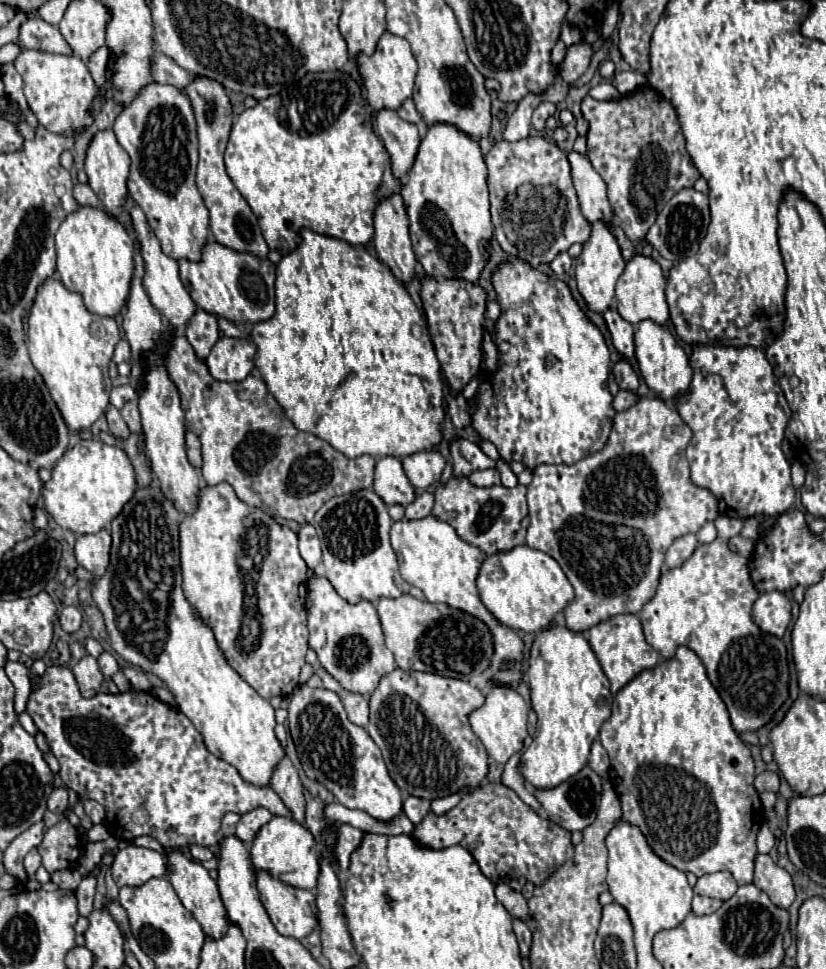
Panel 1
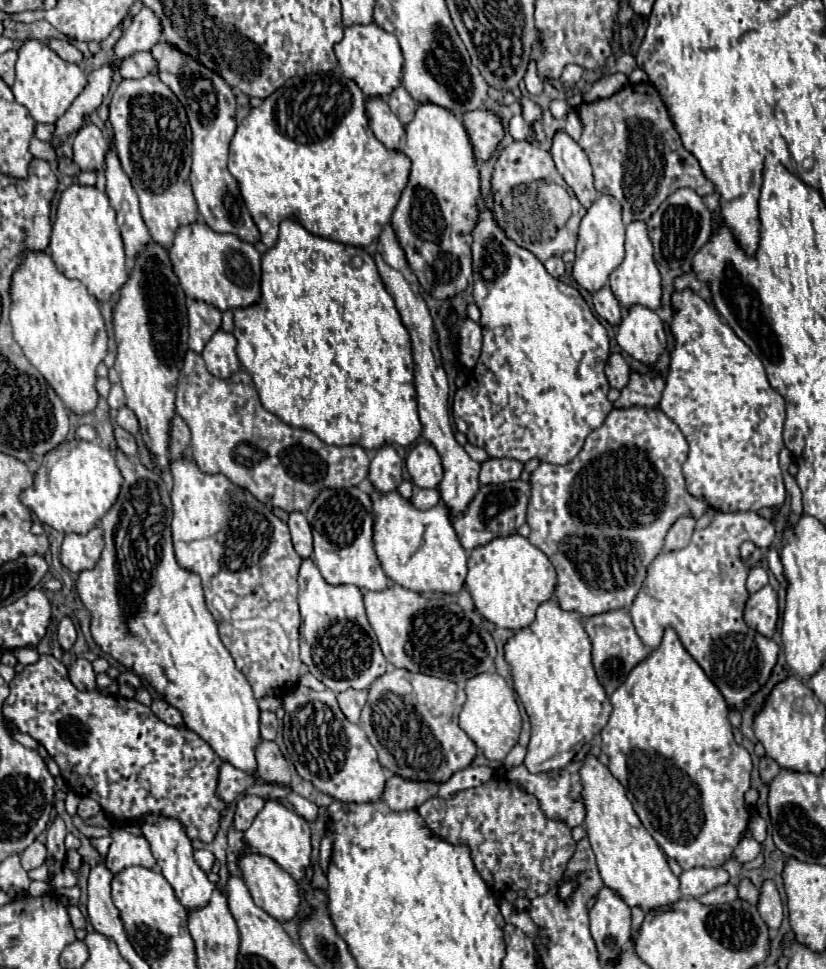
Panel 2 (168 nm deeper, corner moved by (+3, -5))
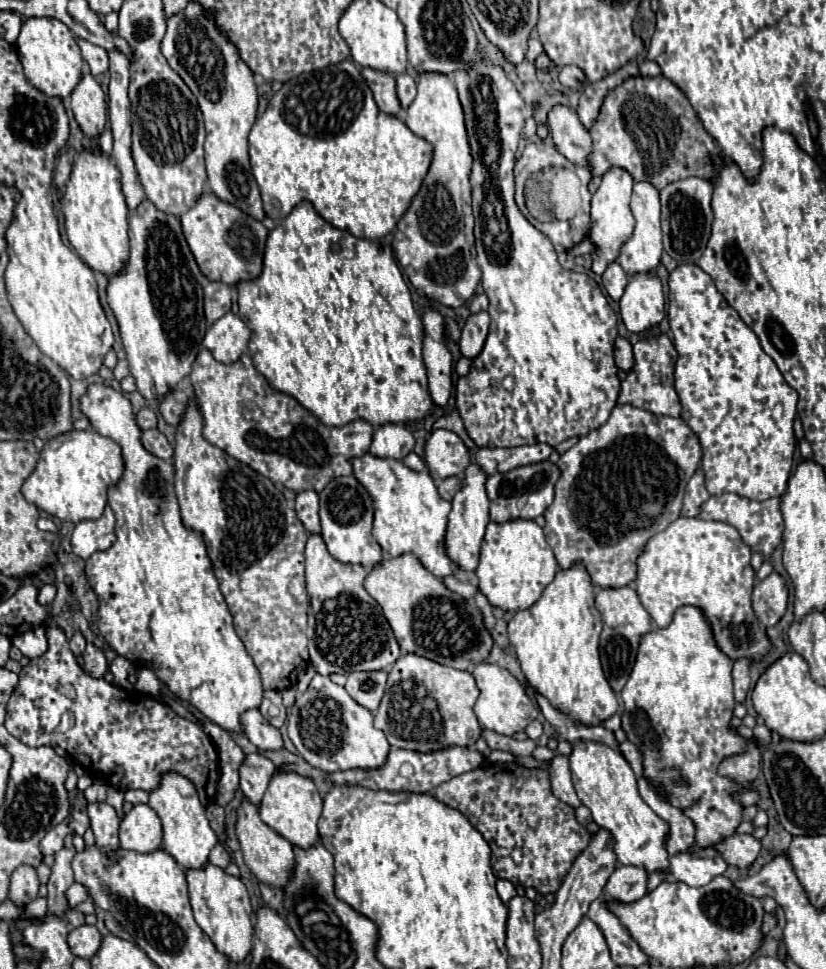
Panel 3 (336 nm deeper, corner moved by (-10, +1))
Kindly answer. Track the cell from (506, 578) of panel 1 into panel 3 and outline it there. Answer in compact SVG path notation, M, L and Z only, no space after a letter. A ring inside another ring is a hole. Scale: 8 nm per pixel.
M507 521L503 525L489 523L483 545L481 545L481 557L477 565L477 577L479 577L479 589L489 599L493 607L499 607L509 613L517 613L521 609L529 609L529 605L535 605L545 591L545 585L553 581L557 575L559 565L553 555L553 549L545 541L543 529L535 521Z

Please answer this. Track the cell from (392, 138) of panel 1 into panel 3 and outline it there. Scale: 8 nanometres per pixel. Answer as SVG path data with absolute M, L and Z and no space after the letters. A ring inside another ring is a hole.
M363 69L363 77L375 95L377 107L391 117L399 117L401 103L395 91L395 79L389 77L387 73L377 73L375 69Z

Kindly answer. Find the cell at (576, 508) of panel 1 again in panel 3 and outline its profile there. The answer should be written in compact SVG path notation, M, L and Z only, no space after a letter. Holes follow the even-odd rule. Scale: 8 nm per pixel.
M617 405L605 425L581 437L557 461L561 471L555 483L555 501L545 511L545 537L561 569L583 565L595 587L619 589L637 579L637 557L645 553L649 537L667 529L683 507L685 485L701 463L699 437L681 417L655 415L633 405Z

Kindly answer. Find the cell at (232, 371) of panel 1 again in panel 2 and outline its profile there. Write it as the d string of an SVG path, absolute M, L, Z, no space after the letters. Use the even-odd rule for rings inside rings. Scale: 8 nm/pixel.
M218 329L206 347L202 349L202 359L208 367L208 371L220 379L228 379L232 371L240 369L240 361L236 357L236 339L232 333Z

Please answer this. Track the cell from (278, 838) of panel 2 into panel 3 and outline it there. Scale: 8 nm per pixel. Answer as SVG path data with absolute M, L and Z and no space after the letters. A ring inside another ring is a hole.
M279 771L273 775L263 795L259 815L265 821L265 825L269 825L275 833L285 837L291 845L309 849L319 841L317 821L321 817L321 805L323 805L323 799L319 797L315 783L311 779L301 777L295 771Z

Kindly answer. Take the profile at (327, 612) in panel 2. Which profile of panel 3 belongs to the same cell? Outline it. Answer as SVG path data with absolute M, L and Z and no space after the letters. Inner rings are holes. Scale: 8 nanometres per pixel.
M309 535L305 559L307 591L311 597L307 637L315 671L319 675L345 675L355 671L389 669L401 657L401 649L379 603L363 587L367 571L361 565L347 565L333 559L319 535Z

